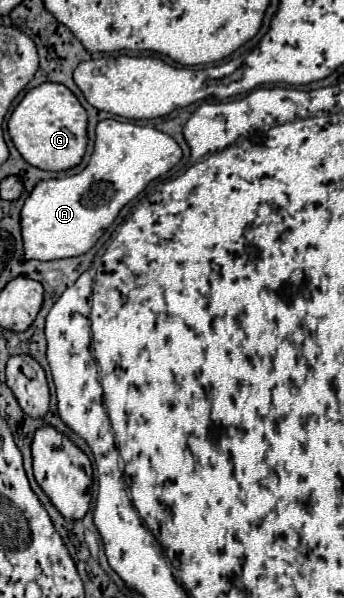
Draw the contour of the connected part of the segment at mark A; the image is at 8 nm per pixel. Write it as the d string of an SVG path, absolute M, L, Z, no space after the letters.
M101 120L95 132L95 150L83 172L67 178L41 180L25 200L21 210L21 236L27 260L47 262L85 254L129 200L181 160L177 142L155 128Z

